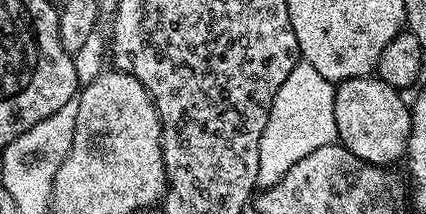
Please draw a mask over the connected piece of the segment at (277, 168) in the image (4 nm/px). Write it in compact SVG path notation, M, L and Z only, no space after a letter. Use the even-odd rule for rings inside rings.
M300 59L289 71L285 83L281 83L281 91L273 99L273 107L269 111L269 119L265 123L265 131L259 144L259 185L266 187L277 182L293 167L293 163L305 159L317 147L334 145L337 141L337 119L333 115L333 99L335 85L325 75L319 74L308 61Z

